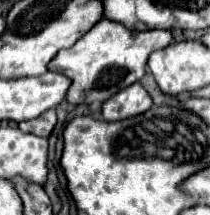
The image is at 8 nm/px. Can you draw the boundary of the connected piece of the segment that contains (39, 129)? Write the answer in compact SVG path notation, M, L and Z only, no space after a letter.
M50 108L50 110L46 110L44 114L40 114L40 116L34 118L34 120L20 122L18 128L24 130L24 132L30 132L30 134L36 134L36 136L42 136L42 138L48 138L50 132L54 130L54 124L56 124L56 110Z

